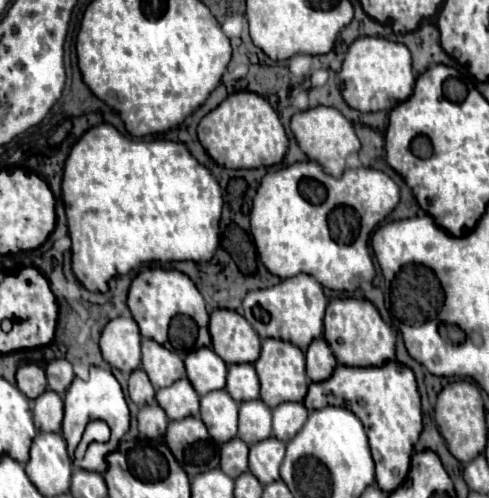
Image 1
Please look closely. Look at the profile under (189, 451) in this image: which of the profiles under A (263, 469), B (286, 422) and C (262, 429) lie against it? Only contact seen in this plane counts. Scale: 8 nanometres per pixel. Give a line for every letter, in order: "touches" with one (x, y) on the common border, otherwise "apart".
A: apart
B: apart
C: apart

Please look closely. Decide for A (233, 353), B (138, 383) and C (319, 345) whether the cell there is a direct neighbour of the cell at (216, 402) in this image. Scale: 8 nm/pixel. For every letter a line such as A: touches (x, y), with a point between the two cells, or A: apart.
A: apart
B: apart
C: apart

